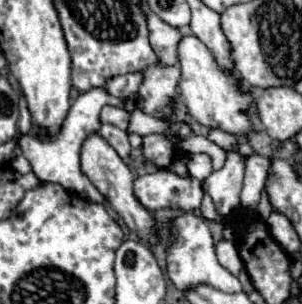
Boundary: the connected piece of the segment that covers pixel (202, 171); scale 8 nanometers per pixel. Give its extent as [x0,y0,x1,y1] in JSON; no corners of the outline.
[187,153,213,181]

